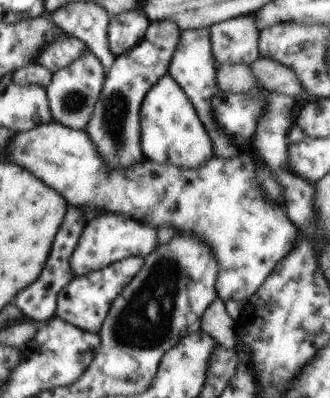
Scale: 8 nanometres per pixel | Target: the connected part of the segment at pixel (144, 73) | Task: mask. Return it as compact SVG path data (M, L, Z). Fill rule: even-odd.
M171 21L152 22L140 42L117 56L108 70L100 100L91 122L84 129L92 137L105 162L110 164L111 170L117 167L135 167L145 160L141 142L141 108L152 86L168 73L181 35L182 29Z

